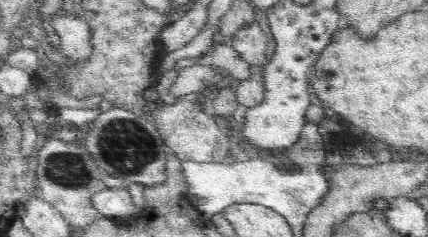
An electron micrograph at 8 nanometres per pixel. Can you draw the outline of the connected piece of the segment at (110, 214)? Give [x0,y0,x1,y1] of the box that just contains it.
[91,187,136,219]

